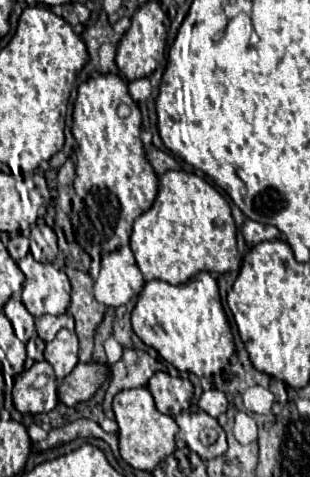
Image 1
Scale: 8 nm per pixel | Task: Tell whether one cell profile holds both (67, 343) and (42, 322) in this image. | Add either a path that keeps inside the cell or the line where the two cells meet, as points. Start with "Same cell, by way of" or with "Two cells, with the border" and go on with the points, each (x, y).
Two cells, with the border (46, 343), (51, 342), (61, 329), (67, 328), (68, 330), (75, 331)

